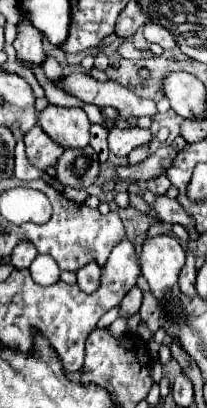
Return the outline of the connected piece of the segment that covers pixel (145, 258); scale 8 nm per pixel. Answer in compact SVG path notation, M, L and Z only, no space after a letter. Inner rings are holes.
M153 236L141 244L141 274L149 282L153 296L167 314L183 312L183 296L179 292L179 272L185 264L185 250L175 236Z

